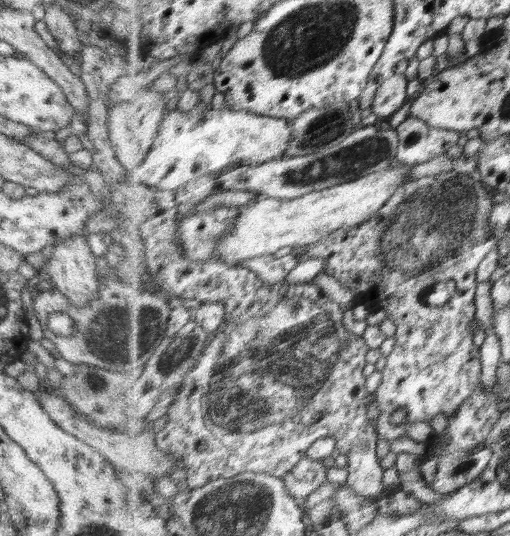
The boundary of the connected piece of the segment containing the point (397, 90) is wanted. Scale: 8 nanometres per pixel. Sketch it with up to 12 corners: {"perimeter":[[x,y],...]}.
{"perimeter":[[395,74],[384,81],[372,105],[380,118],[407,105],[409,79]]}

